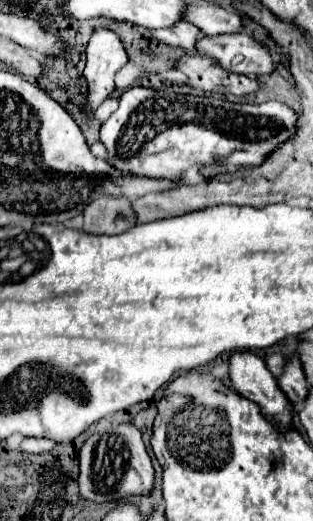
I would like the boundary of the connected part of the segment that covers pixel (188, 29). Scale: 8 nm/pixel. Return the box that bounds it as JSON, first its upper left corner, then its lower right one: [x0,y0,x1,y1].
[153,21,203,55]

